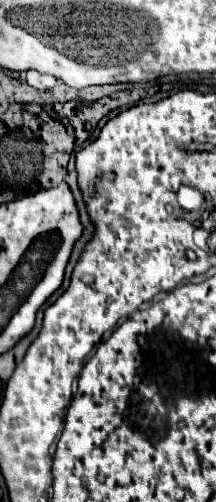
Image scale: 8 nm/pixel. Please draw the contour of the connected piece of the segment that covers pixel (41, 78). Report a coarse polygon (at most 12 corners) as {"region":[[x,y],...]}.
{"region":[[27,71],[25,79],[35,89],[53,89],[55,77]]}

